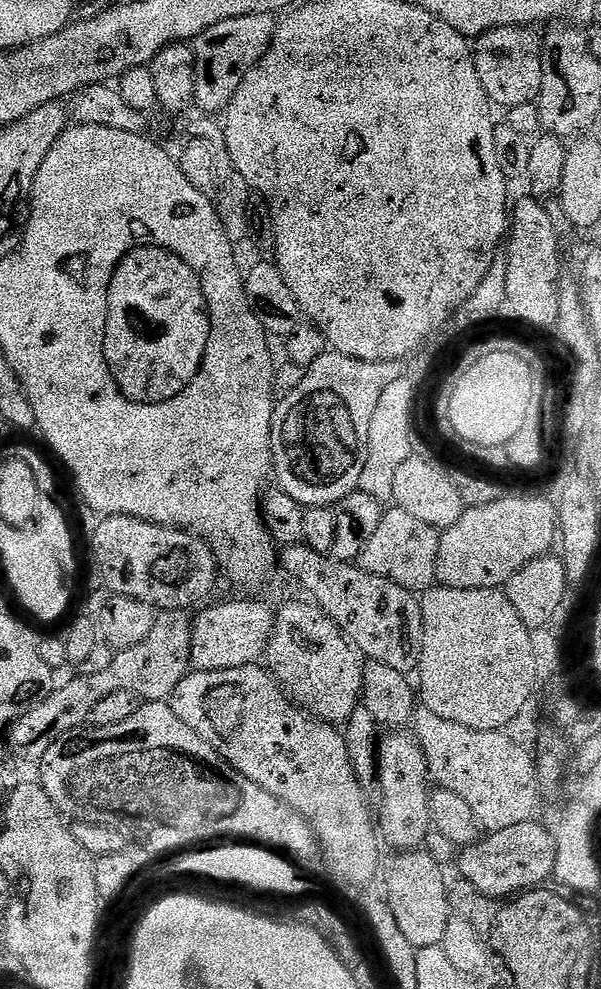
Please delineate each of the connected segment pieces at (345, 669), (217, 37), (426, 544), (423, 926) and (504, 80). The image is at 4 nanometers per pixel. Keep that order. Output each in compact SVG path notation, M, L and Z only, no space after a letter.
M315 603L284 604L275 613L276 626L272 630L272 641L268 644L266 660L272 663L270 672L278 681L281 689L303 711L313 715L327 724L344 726L354 710L362 703L364 691L364 664L355 648L348 643L348 637L340 631L340 627L321 612Z
M271 12L246 14L242 18L226 18L226 22L218 22L218 26L210 26L210 30L196 37L194 92L195 107L201 108L201 113L218 114L216 112L223 113L227 109L234 94L238 94L238 86L242 86L242 78L267 54L276 37L277 23L277 17Z
M389 507L374 538L366 542L366 550L362 550L358 567L378 578L394 582L408 592L423 594L436 584L440 537L441 533L434 526L426 526L426 522L406 514L406 510Z
M426 850L399 853L388 868L386 898L392 908L402 934L410 944L421 948L439 947L449 928L452 915L449 885L446 886L443 865Z
M531 27L522 28L495 28L486 33L485 36L479 37L474 44L474 55L476 57L476 69L478 70L478 78L482 82L482 86L486 90L489 101L493 105L501 104L504 110L523 104L531 104L540 95L540 87L542 86L542 40L538 35L535 36Z

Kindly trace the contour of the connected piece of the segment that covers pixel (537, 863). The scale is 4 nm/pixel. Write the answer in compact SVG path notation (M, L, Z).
M539 819L518 822L518 826L506 826L506 830L488 832L474 844L459 853L460 880L470 882L474 890L493 898L514 897L529 888L538 888L553 879L556 867L556 838L553 829L543 828Z

